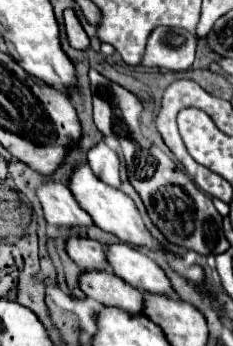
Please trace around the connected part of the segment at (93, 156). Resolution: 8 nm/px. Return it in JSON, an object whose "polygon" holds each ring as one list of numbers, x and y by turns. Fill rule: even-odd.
{"polygon":[[104,142,96,144,94,148,88,150,88,164,92,168,92,172,96,174,96,178,100,178,104,184,112,186,112,188,120,188,120,176,118,176,118,154,108,148]]}

